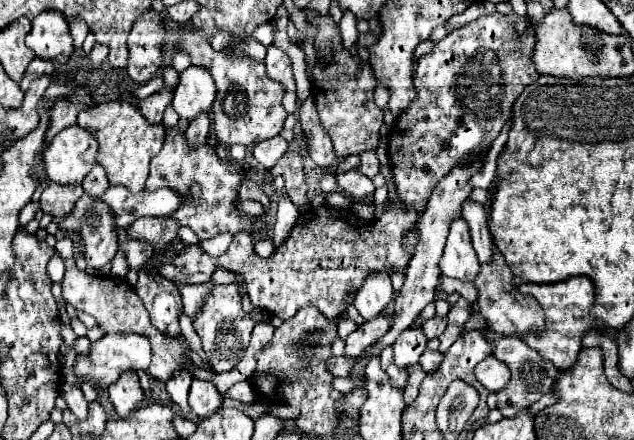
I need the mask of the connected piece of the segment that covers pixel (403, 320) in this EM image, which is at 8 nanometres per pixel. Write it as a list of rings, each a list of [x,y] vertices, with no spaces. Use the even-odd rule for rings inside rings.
[[[483,156],[473,158],[469,166],[455,166],[455,170],[451,170],[451,172],[447,174],[447,178],[441,180],[439,186],[433,190],[433,194],[431,194],[431,198],[429,198],[429,202],[427,202],[427,208],[425,208],[425,212],[421,214],[419,222],[417,222],[419,232],[421,232],[421,240],[419,240],[419,244],[417,244],[415,256],[411,258],[411,262],[409,262],[409,266],[407,266],[407,270],[405,270],[405,284],[403,284],[401,292],[399,292],[397,298],[395,298],[395,322],[393,322],[391,330],[377,342],[377,346],[371,348],[371,350],[367,350],[363,360],[357,360],[357,364],[355,364],[353,370],[351,370],[351,376],[361,376],[361,374],[365,372],[365,366],[367,366],[369,356],[379,356],[379,352],[381,352],[385,346],[393,344],[395,338],[397,338],[403,330],[407,330],[407,328],[413,324],[413,320],[419,316],[419,312],[421,312],[429,302],[435,300],[435,290],[437,290],[437,286],[439,286],[439,276],[441,276],[439,260],[441,260],[441,254],[443,254],[447,230],[449,230],[451,222],[461,216],[461,206],[463,206],[463,202],[467,200],[469,192],[473,190],[473,186],[469,184],[469,178],[471,178],[475,172],[479,172],[481,164],[483,164]]]

